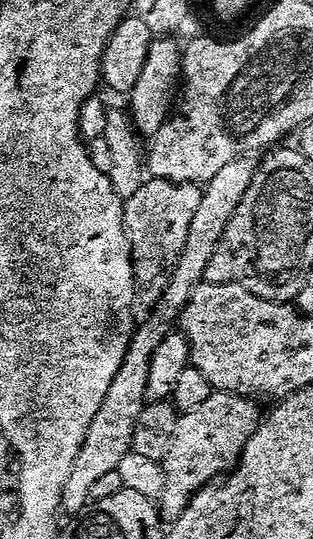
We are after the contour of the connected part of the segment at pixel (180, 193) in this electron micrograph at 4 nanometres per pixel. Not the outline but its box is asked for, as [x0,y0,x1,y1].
[124,177,201,291]

